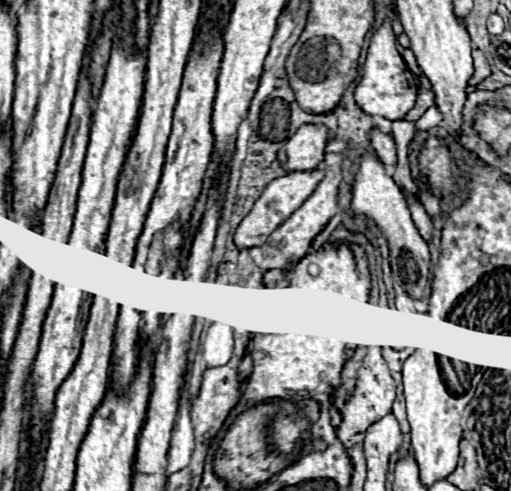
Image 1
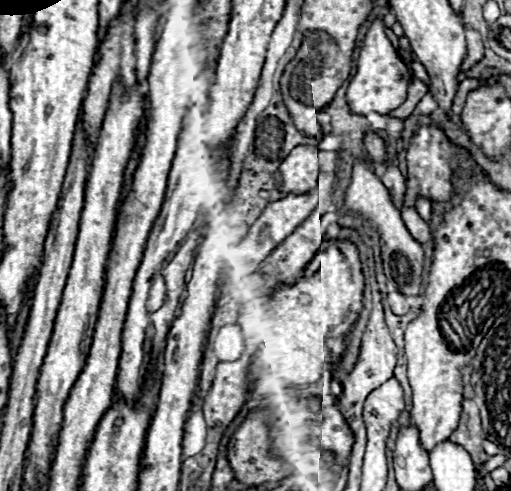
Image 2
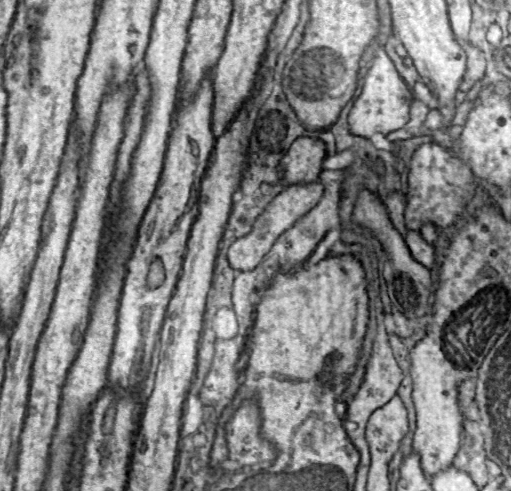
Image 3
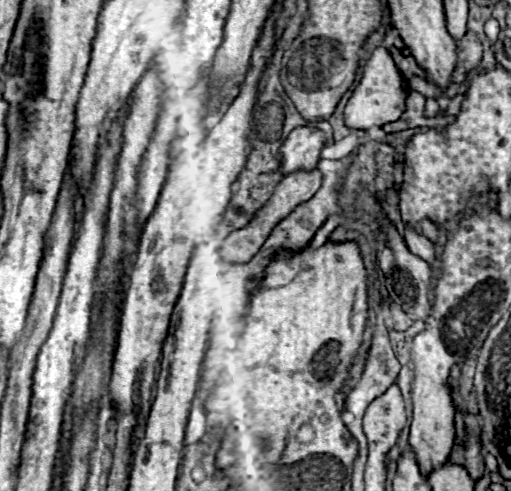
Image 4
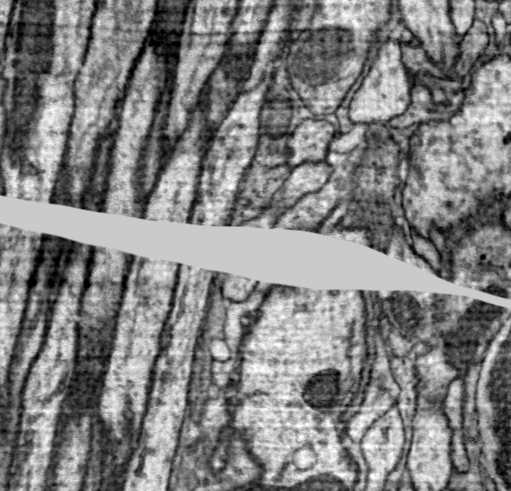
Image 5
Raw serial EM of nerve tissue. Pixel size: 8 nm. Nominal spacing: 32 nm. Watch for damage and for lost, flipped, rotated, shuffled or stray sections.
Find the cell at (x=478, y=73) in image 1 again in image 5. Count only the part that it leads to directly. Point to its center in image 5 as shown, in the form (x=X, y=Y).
(x=473, y=46)

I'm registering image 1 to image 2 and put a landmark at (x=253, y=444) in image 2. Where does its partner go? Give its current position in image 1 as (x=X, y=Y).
(x=241, y=451)

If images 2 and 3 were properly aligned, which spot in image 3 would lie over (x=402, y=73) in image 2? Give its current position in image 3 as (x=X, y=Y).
(x=405, y=93)

